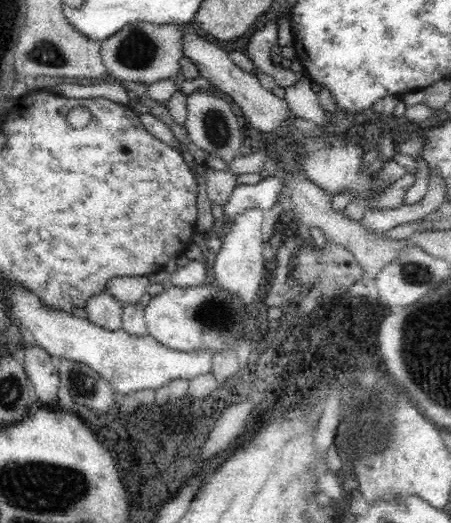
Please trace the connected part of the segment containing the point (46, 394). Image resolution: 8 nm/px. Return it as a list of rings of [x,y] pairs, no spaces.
[[[30,341],[24,342],[24,366],[26,366],[26,376],[30,387],[34,388],[34,393],[44,407],[50,409],[58,408],[58,391],[61,386],[59,371],[52,365],[50,355]]]

